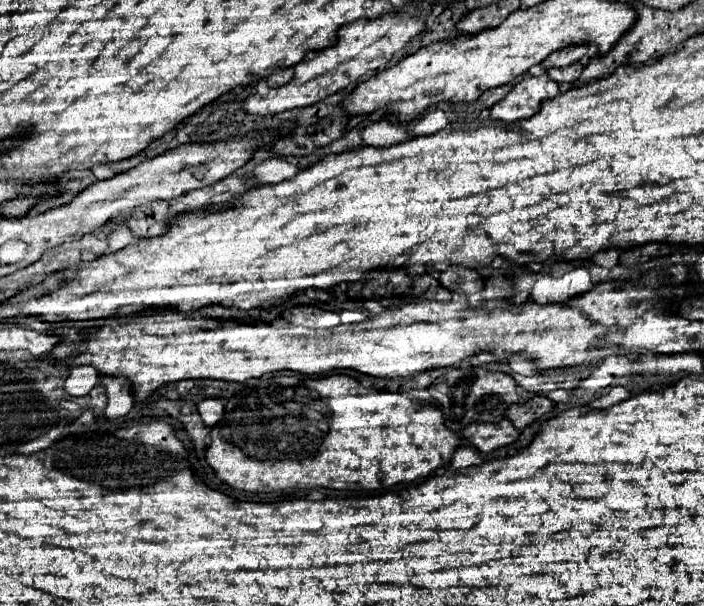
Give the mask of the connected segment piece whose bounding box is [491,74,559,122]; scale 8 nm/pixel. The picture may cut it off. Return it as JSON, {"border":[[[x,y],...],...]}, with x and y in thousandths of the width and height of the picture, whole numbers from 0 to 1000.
{"border":[[[777,122],[760,129],[746,125],[740,135],[729,142],[729,149],[709,165],[697,178],[697,195],[714,198],[714,201],[734,201],[754,195],[766,185],[766,175],[771,165],[788,162],[794,155],[794,139],[786,135]]]}

